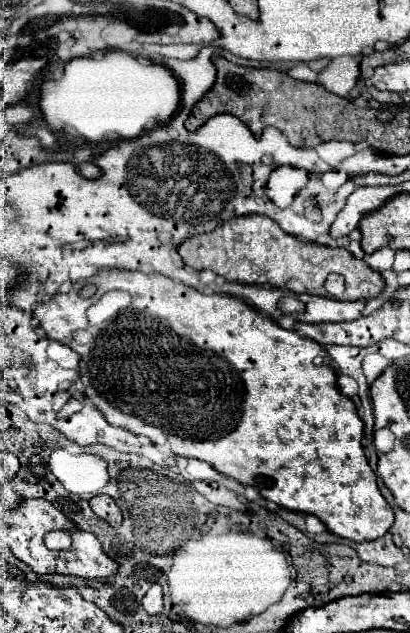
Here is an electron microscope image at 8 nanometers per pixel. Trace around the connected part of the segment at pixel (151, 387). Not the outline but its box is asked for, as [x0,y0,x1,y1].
[33,270,393,542]

